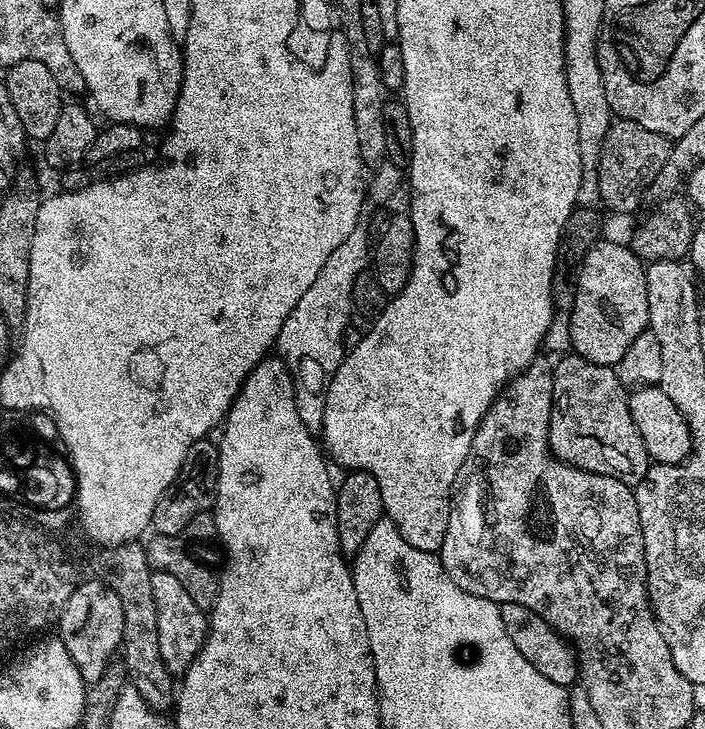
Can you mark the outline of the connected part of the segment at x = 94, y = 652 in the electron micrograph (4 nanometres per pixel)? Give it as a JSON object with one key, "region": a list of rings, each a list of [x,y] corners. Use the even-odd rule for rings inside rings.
{"region":[[[89,578],[85,584],[77,583],[73,587],[60,615],[58,638],[66,646],[78,674],[82,674],[85,685],[98,682],[108,664],[121,651],[124,642],[123,625],[122,602],[118,602],[118,594],[114,594],[114,590],[110,590],[101,580]]]}

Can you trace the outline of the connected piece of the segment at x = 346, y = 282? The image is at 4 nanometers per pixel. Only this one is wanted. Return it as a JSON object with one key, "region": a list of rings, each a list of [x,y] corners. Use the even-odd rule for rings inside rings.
{"region":[[[358,226],[350,238],[326,258],[326,266],[318,270],[318,278],[314,278],[310,290],[306,290],[306,294],[298,298],[298,306],[290,310],[275,343],[278,352],[324,352],[324,384],[327,388],[346,355],[344,331],[348,328],[348,315],[352,316],[354,312],[352,290],[357,287],[359,280],[356,279],[367,260],[369,263],[370,240],[368,244],[367,234]]]}

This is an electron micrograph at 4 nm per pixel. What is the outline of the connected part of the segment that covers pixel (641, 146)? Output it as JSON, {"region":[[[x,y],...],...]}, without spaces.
{"region":[[[613,119],[600,147],[600,200],[605,209],[635,213],[636,207],[644,204],[643,192],[655,181],[671,150],[669,137],[654,134],[654,130],[638,126],[638,122]]]}

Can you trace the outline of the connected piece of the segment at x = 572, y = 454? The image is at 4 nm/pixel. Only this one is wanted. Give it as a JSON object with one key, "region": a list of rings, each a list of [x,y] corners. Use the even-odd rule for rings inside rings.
{"region":[[[567,354],[552,368],[552,413],[548,423],[551,455],[594,474],[612,476],[635,486],[648,473],[648,451],[630,418],[629,393],[615,367],[595,364],[575,354]]]}

